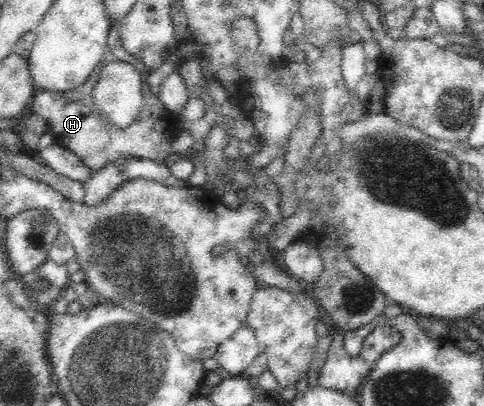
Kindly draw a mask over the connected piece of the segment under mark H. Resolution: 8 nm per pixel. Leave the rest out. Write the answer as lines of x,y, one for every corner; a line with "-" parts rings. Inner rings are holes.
117,23
113,24
108,32
105,54
95,70
88,76
87,82
83,82
79,88
61,94
36,89
30,102
32,113
47,121
47,127
54,137
55,143
71,150
88,168
95,172
102,170
109,164
120,161
123,163
130,159
151,160
158,164
164,163
164,160
168,158
167,152
171,148
172,142
179,136
179,127
182,126
181,116
169,112
158,97
149,90
147,82
149,70
139,60
135,60
131,54
127,54
121,48
119,33
-
115,60
132,64
141,73
143,79
142,107
139,109
139,116
127,128
118,128
112,124
105,117
105,114
97,109
97,105
93,101
93,88
99,80
101,70
109,62
115,62

